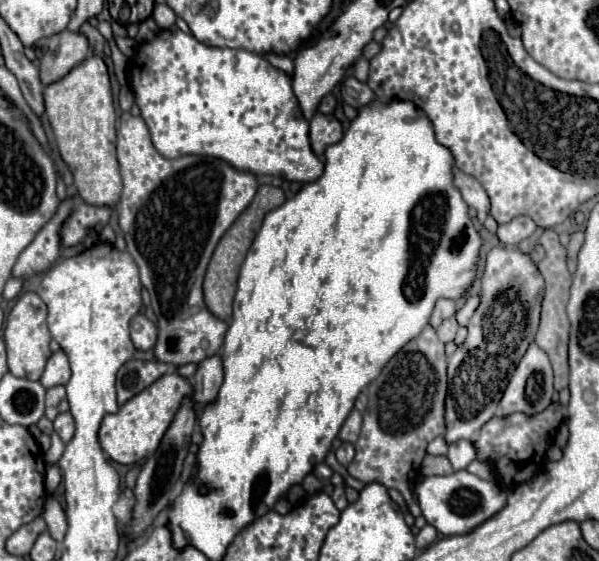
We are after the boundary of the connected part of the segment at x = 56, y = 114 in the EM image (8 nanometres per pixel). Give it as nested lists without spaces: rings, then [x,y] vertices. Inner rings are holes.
[[[90,56],[64,78],[44,88],[44,106],[62,160],[74,174],[74,186],[88,204],[114,206],[122,192],[116,160],[116,112],[108,68],[100,56]]]

